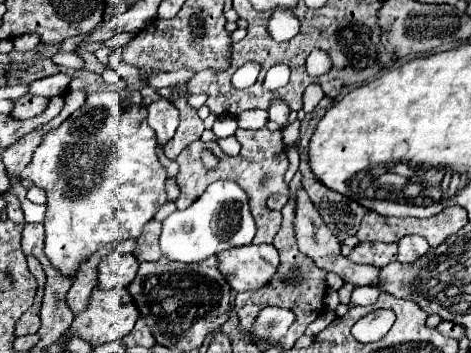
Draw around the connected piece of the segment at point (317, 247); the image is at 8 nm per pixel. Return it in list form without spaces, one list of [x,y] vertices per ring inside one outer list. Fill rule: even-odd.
[[[304,189],[296,191],[296,217],[294,217],[294,233],[296,233],[296,243],[298,249],[308,255],[320,269],[324,271],[332,271],[336,275],[340,275],[344,281],[352,283],[352,285],[376,285],[376,267],[368,267],[368,265],[356,265],[352,263],[348,257],[344,257],[340,253],[340,243],[336,243],[336,239],[332,237],[332,231],[328,231],[328,227],[324,227],[324,221],[320,219],[318,211],[312,207],[312,201],[308,199]],[[298,201],[300,201],[300,209],[298,209]]]

